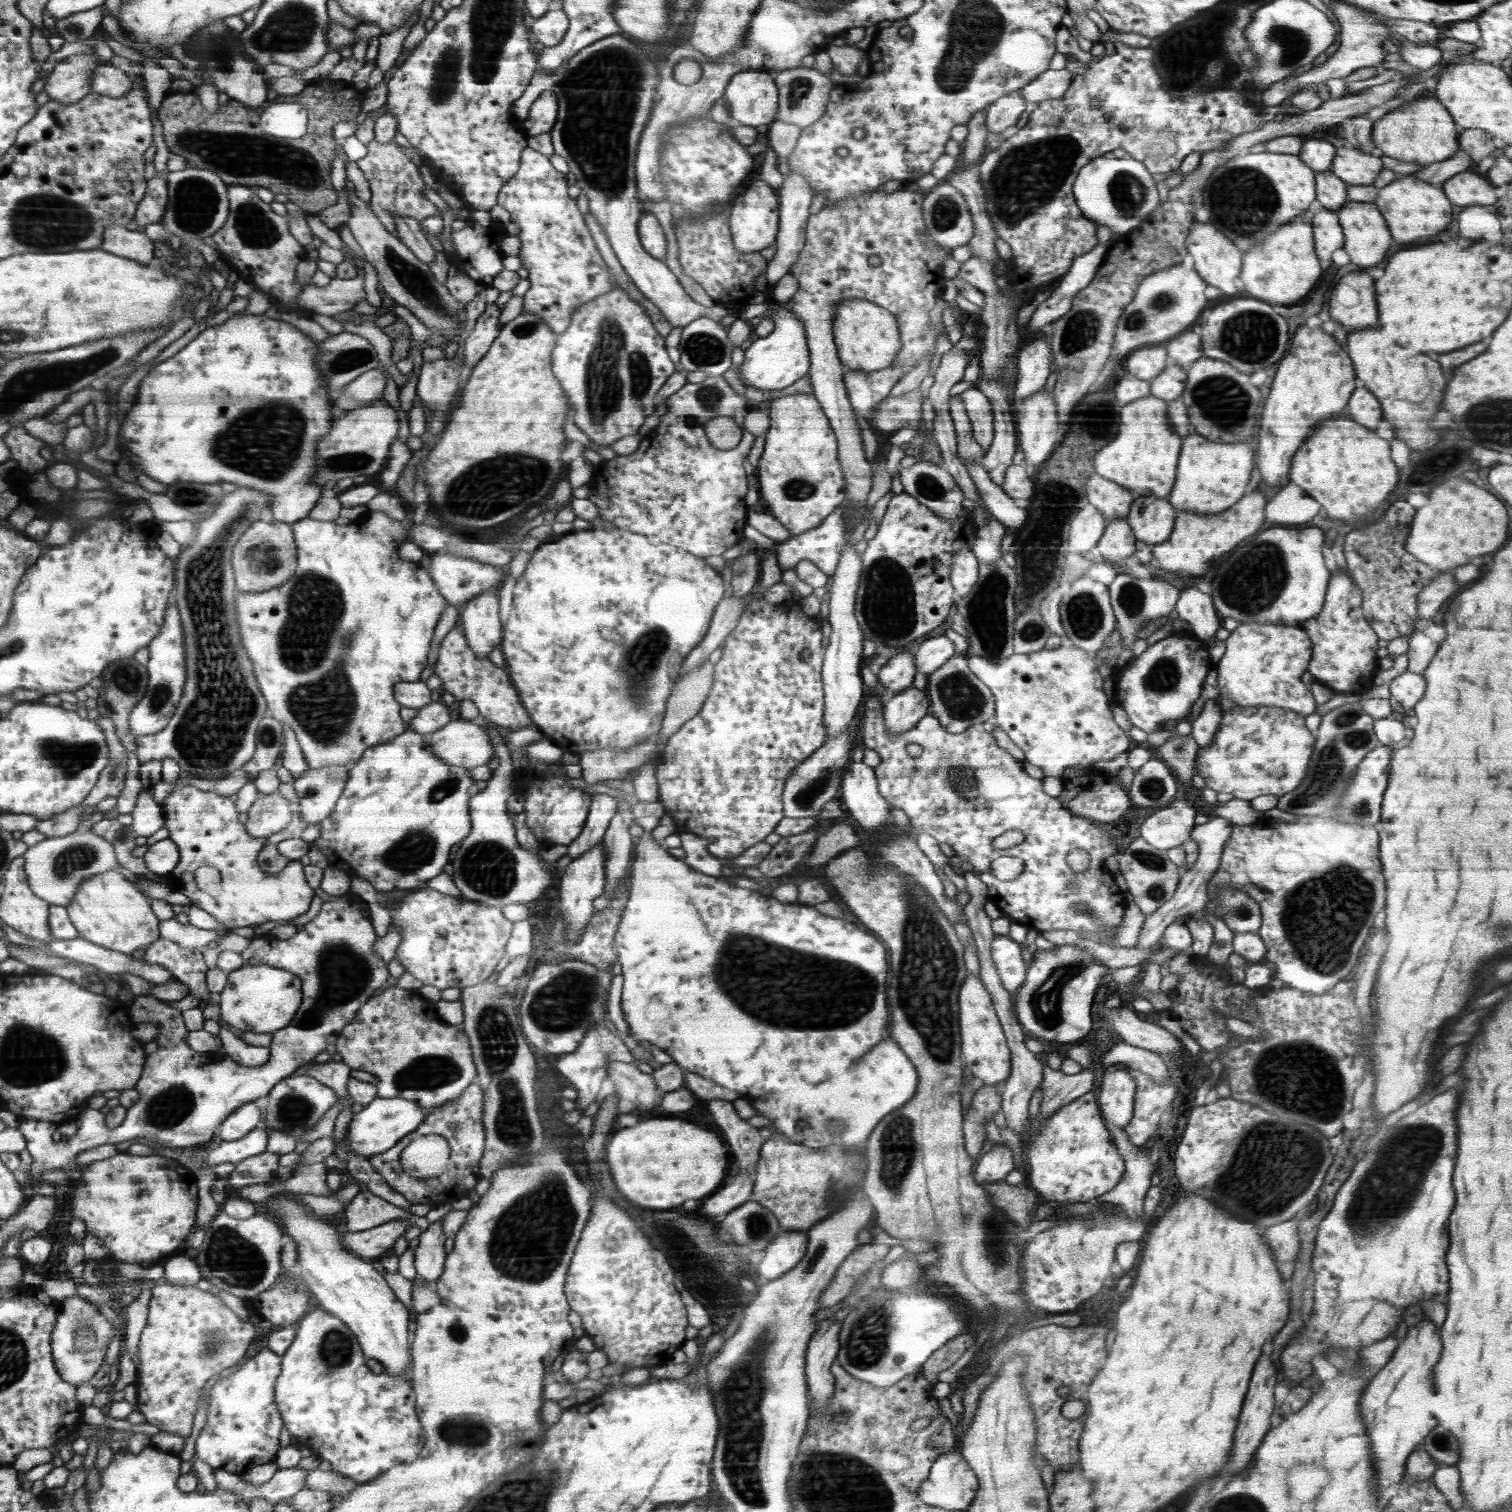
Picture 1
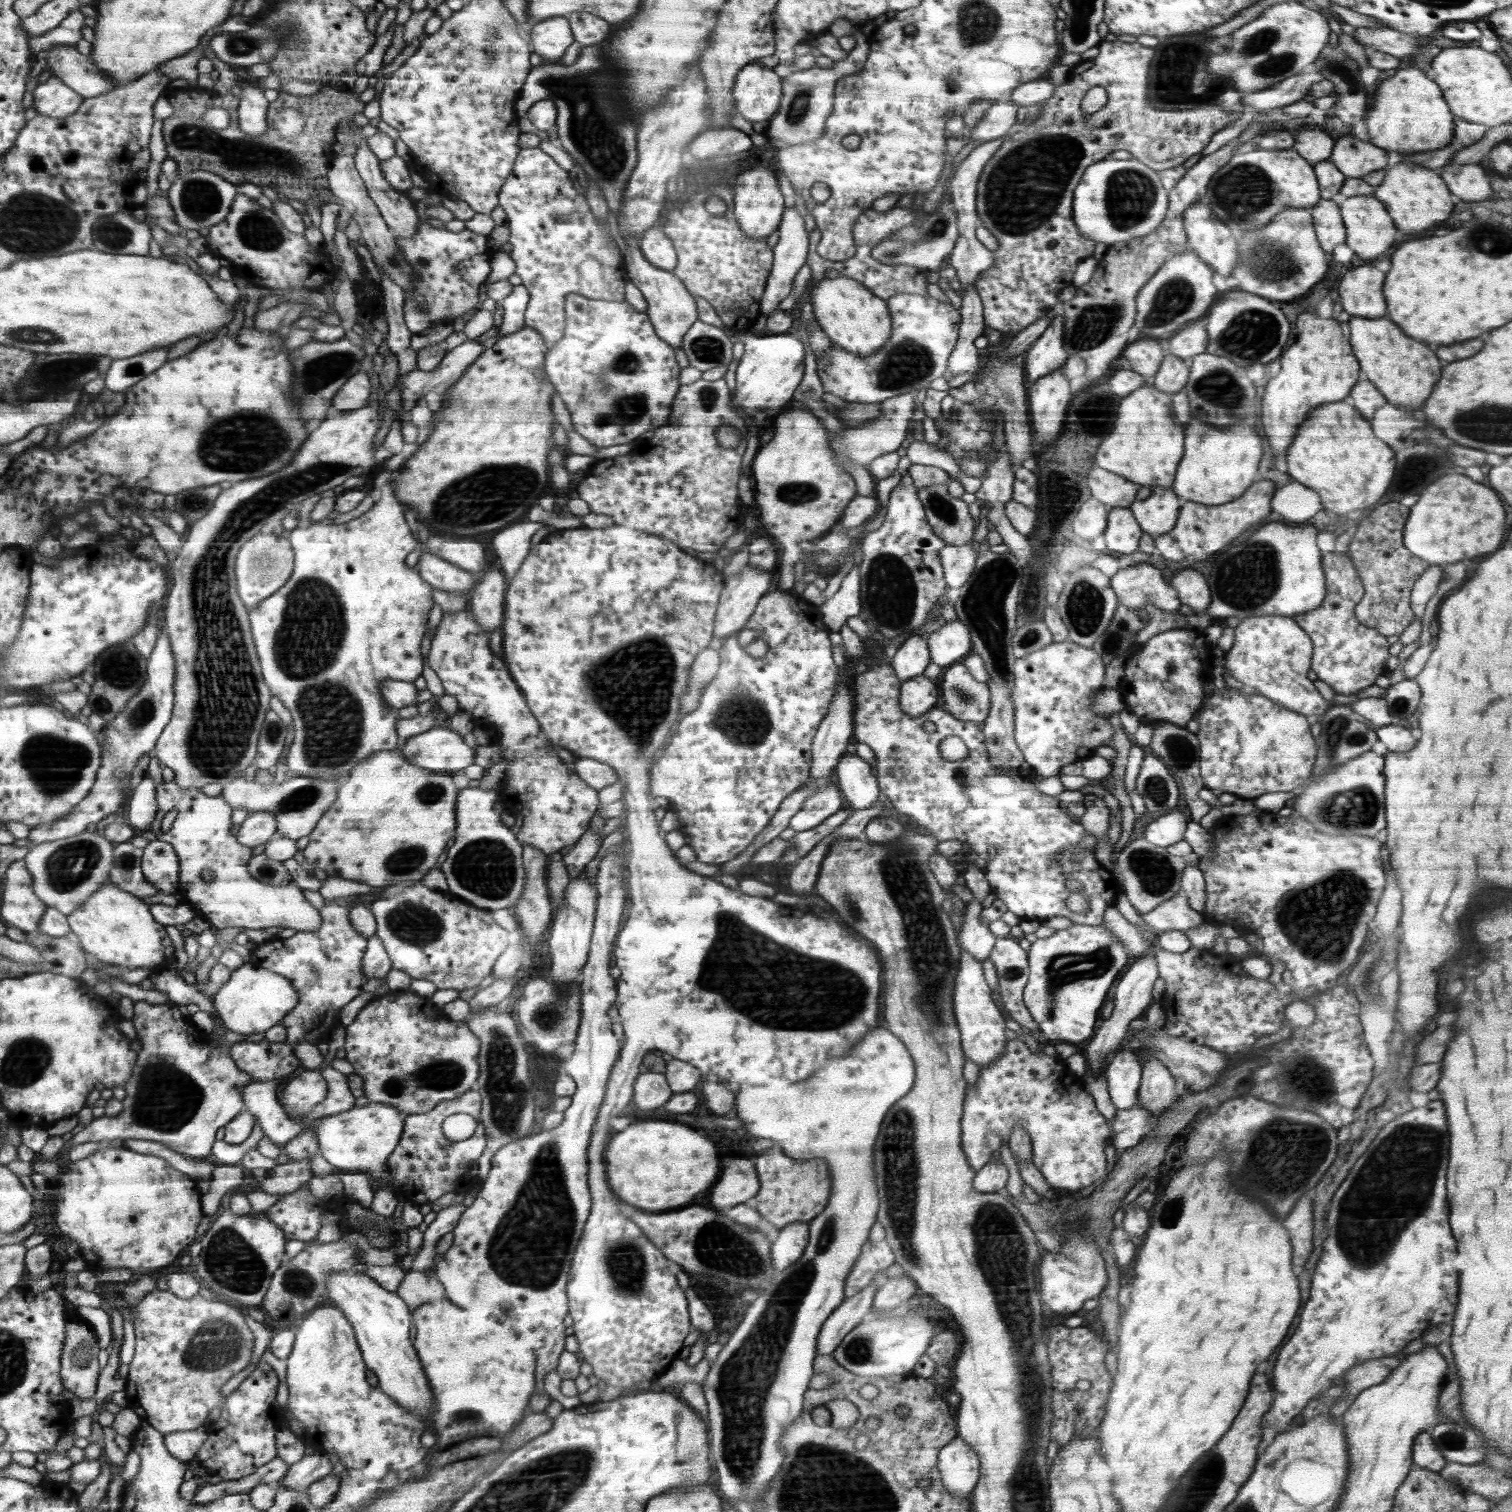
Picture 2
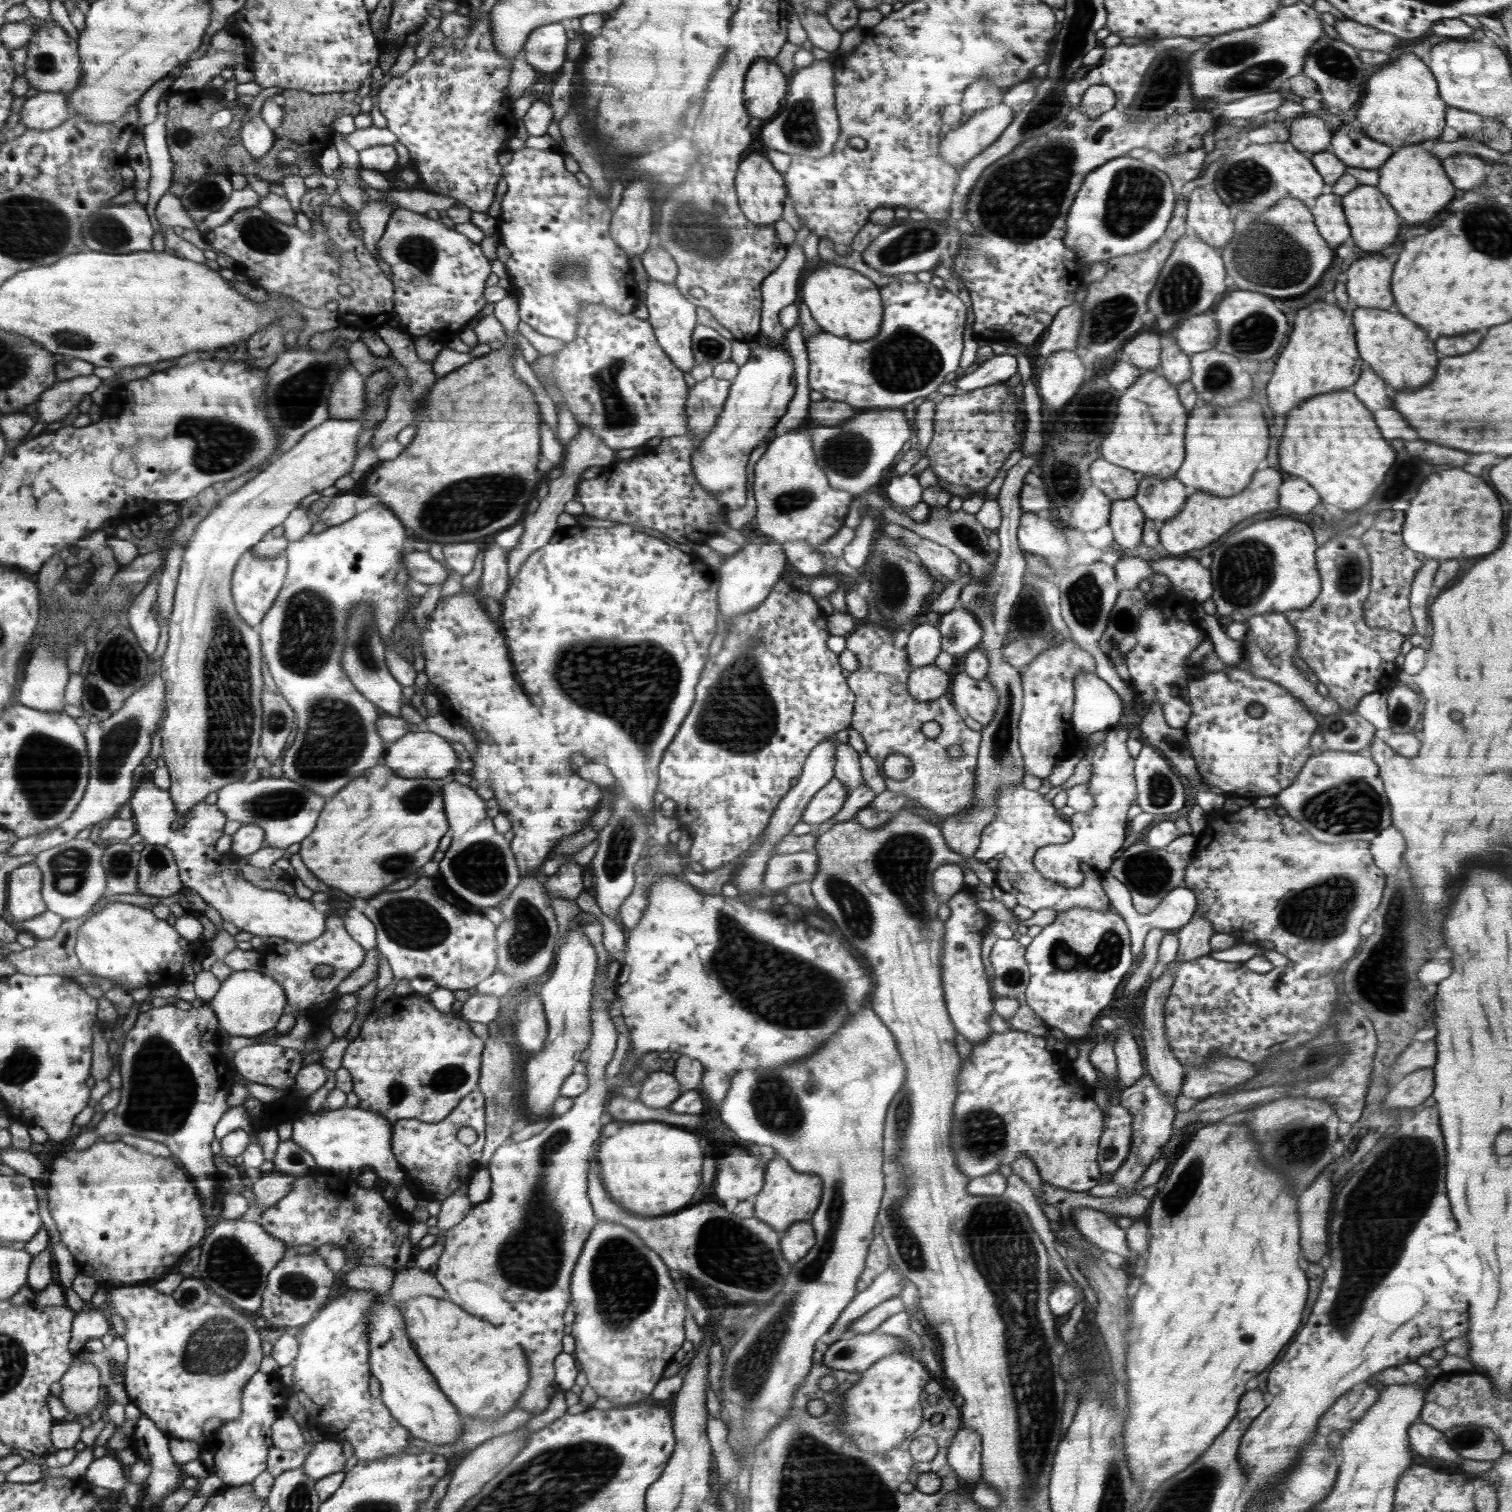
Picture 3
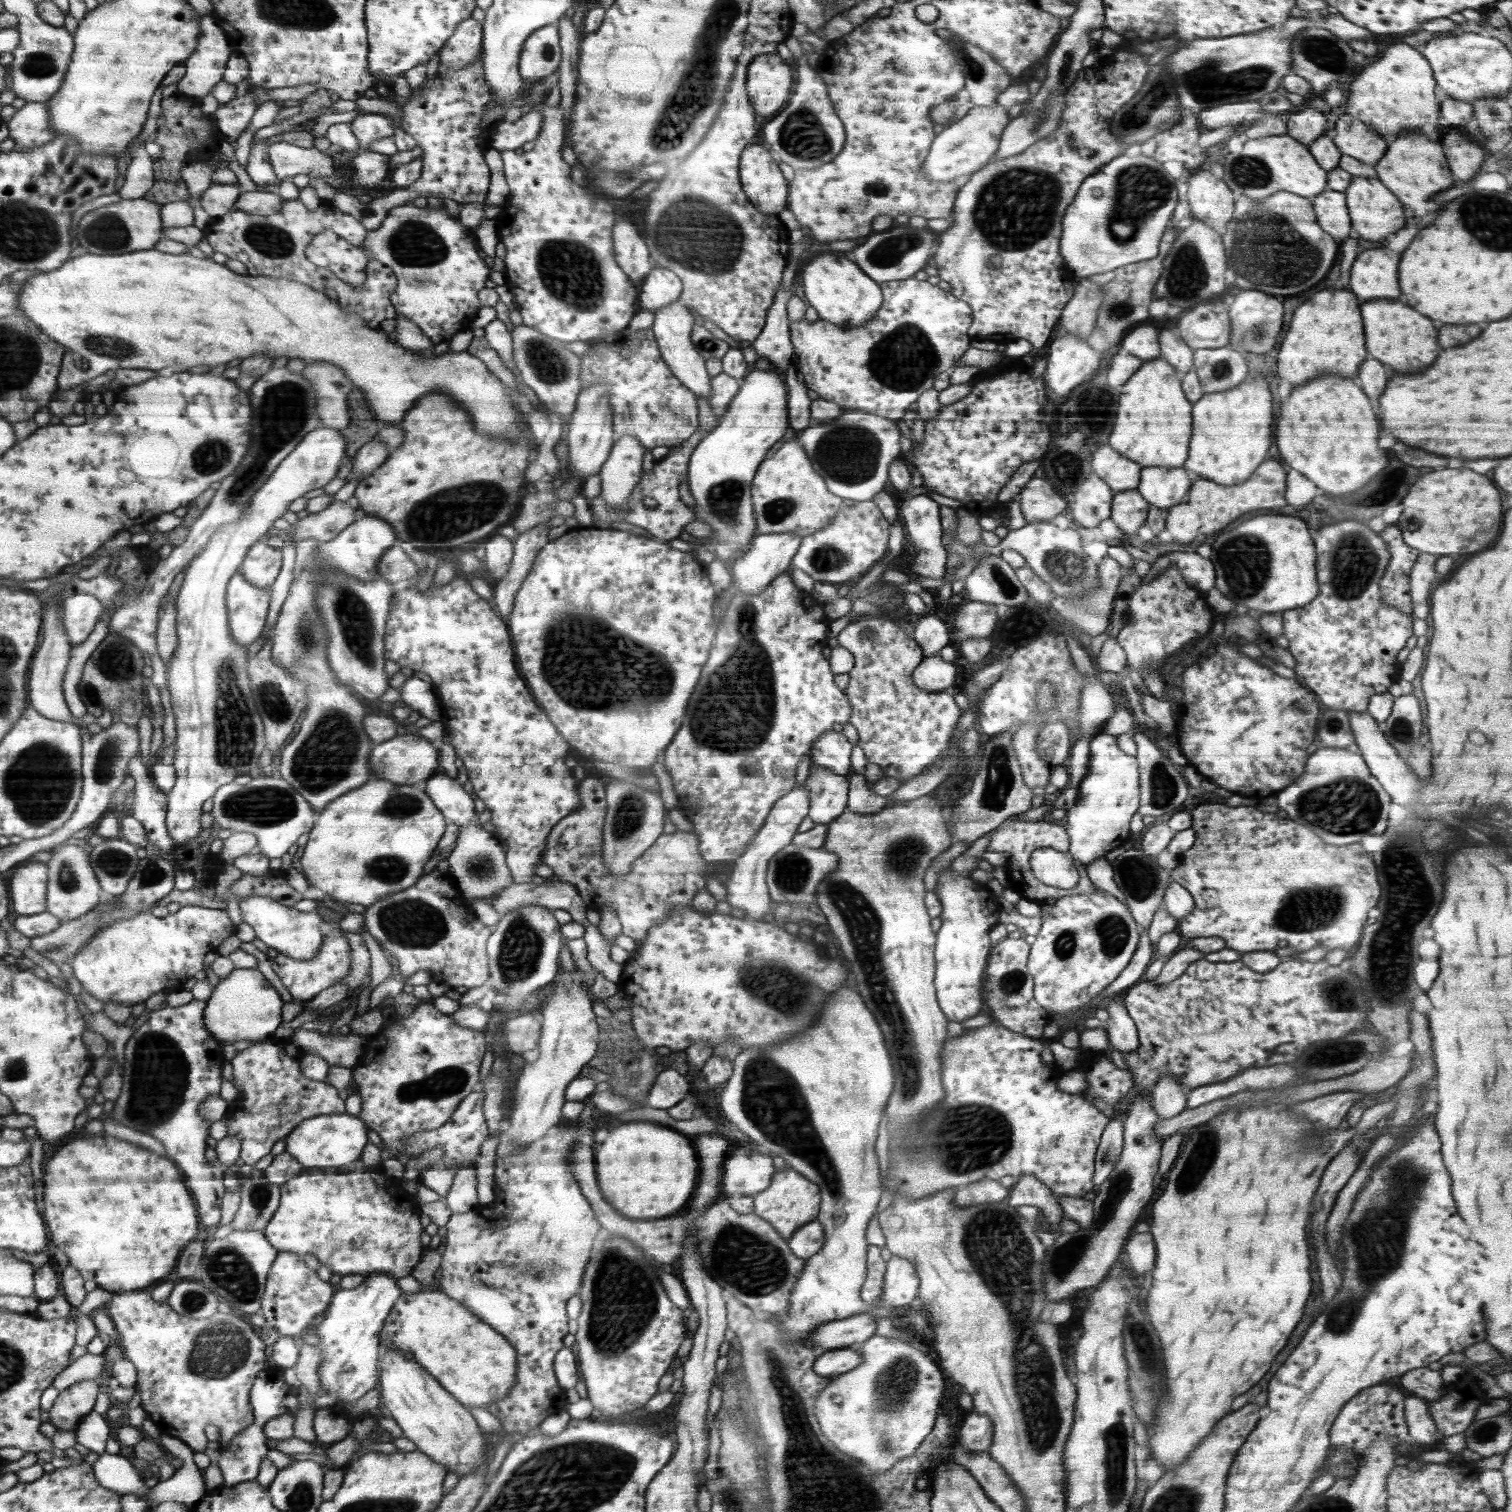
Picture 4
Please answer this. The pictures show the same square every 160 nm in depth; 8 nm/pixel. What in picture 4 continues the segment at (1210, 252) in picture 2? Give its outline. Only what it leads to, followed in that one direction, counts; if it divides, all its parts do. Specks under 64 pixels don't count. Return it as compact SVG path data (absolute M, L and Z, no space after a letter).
M1207 170L1196 171L1187 177L1187 181L1191 218L1221 232L1233 217L1236 199L1233 192L1222 179Z

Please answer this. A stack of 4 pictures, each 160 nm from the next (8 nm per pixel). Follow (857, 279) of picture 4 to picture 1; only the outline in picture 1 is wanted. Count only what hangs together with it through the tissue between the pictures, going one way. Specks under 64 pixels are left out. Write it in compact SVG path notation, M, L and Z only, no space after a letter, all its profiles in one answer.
M846 299L836 308L833 336L845 368L867 373L886 370L894 364L903 346L897 318L882 305L864 299Z

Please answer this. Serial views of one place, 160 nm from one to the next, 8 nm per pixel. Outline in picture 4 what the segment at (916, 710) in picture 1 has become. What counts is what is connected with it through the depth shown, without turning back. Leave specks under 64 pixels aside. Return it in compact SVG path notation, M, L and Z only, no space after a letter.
M939 653L927 656L913 672L913 681L923 691L951 691L956 680L954 662L943 660Z

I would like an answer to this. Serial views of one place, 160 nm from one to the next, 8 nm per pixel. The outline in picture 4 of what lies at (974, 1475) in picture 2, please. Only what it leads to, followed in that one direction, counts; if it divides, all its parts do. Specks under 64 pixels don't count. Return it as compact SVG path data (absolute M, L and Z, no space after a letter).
M966 1413L959 1431L960 1445L967 1453L984 1452L993 1441L992 1422L986 1416Z

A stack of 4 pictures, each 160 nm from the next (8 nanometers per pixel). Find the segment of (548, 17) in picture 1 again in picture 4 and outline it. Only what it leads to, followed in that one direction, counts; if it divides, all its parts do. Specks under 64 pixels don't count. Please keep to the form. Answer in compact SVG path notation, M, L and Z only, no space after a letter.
M552 23L534 31L526 39L524 51L521 53L520 75L526 84L536 85L538 78L550 76L558 70L560 62L560 46L558 46L558 28Z

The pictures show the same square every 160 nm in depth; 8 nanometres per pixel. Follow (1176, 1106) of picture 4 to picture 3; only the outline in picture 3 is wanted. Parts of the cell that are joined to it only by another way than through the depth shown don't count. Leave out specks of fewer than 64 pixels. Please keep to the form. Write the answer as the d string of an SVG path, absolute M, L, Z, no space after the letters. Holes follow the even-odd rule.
M1196 908L1196 913L1190 922L1174 933L1179 938L1178 956L1175 960L1188 962L1209 954L1211 951L1209 938L1212 938L1216 931L1212 929L1211 922L1203 918ZM1164 971L1155 981L1148 984L1148 988L1144 991L1144 997L1141 1001L1140 1008L1143 1012L1143 1036L1146 1046L1146 1072L1150 1074L1152 1080L1158 1085L1162 1094L1167 1094L1171 1098L1176 1098L1181 1092L1181 1088L1185 1079L1186 1068L1174 1056L1166 1038L1166 1029L1164 1026L1164 1004L1167 996L1170 996L1171 986L1174 982L1174 973L1172 971Z

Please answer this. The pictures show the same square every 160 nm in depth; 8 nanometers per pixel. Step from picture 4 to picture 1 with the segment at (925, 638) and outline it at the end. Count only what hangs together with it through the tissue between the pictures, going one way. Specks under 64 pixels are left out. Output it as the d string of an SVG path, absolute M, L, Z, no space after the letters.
M900 652L889 658L889 661L881 667L875 676L876 684L884 686L895 695L905 688L912 687L916 675L914 664L915 654Z

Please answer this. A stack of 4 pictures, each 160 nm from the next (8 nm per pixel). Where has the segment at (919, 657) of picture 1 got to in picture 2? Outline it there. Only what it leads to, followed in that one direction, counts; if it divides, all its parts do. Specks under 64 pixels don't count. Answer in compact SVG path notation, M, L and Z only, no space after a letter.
M960 620L946 621L940 629L927 637L932 664L943 668L959 662L972 652L968 627Z

